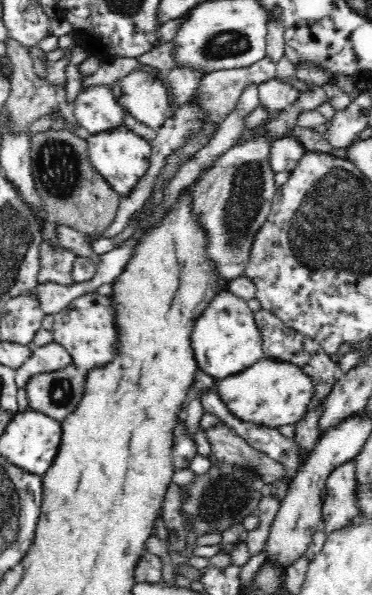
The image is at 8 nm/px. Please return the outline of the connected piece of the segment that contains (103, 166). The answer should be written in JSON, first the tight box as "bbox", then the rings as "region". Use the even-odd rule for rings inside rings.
{"bbox":[86,122,151,195],"region":[[[124,122],[108,131],[91,134],[86,141],[89,143],[88,155],[92,165],[120,195],[127,194],[148,170],[151,142],[130,130]]]}

